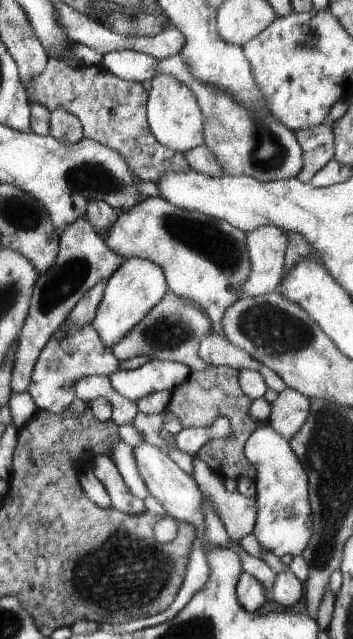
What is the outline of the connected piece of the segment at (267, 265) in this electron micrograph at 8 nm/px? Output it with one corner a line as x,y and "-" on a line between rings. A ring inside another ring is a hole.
262,226
247,235
252,269
241,287
244,298
276,292
280,285
287,234
274,226

